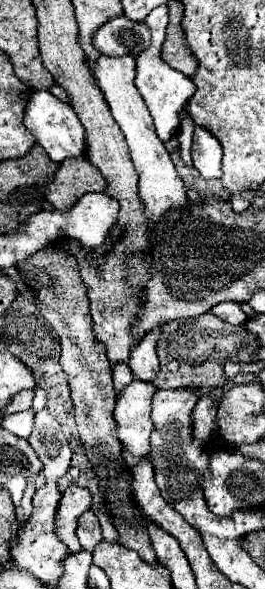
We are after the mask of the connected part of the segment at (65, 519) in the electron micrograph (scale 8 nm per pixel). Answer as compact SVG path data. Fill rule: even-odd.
M69 484L67 490L61 494L57 512L55 512L55 534L61 542L67 544L69 552L75 554L81 550L81 544L77 540L77 520L83 512L91 508L91 492L85 488L79 488L75 484Z

